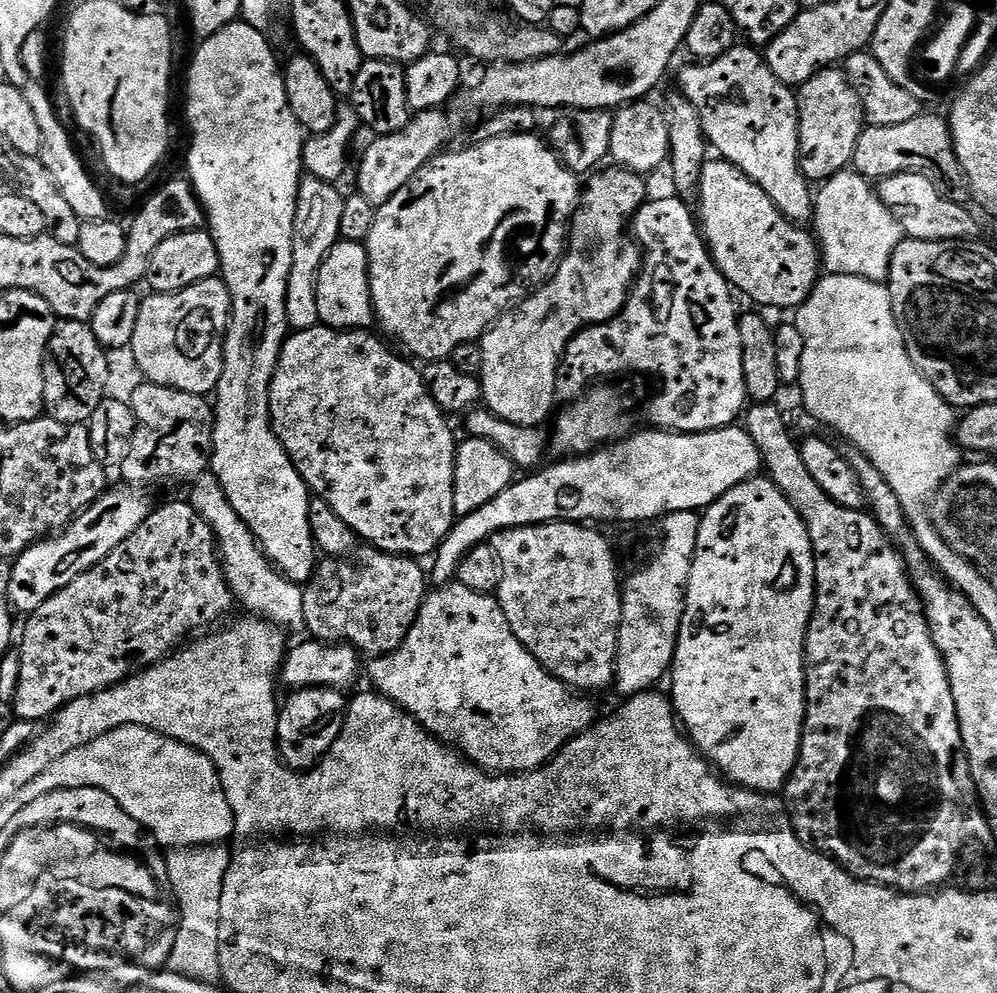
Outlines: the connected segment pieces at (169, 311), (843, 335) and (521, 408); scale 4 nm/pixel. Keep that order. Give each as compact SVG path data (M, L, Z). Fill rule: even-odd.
M223 279L203 280L177 292L148 294L140 301L138 326L134 326L131 347L145 381L153 384L169 384L190 394L207 397L215 393L216 384L222 378L224 365L224 335L232 314L232 296Z
M825 275L816 281L816 288L806 298L806 302L800 305L795 313L794 322L802 330L806 342L806 350L802 350L802 370L798 381L798 389L800 388L800 396L804 399L805 410L814 419L829 424L836 432L841 432L853 444L851 446L853 449L863 452L870 462L874 462L874 466L882 474L882 478L886 478L890 490L894 490L894 494L898 494L898 500L902 502L906 510L927 509L937 490L955 474L957 468L962 464L962 459L960 460L962 449L954 435L958 427L958 412L946 402L946 398L942 398L942 394L938 394L938 390L934 390L934 386L930 386L930 382L918 370L918 366L914 366L904 345L898 322L892 313L892 297L888 293L887 287L884 284L870 282L866 278L858 278L857 276Z
M605 167L587 177L588 184L586 180L579 208L570 228L568 247L557 264L556 271L539 288L494 321L478 341L482 350L482 370L478 379L483 403L494 414L498 414L498 418L506 418L506 422L514 422L527 428L540 428L543 420L548 415L553 415L552 403L557 403L558 400L556 379L560 360L564 357L569 342L589 324L601 324L611 316L617 316L628 300L636 277L642 271L642 249L630 235L630 221L646 203L645 177L626 167L611 167Z

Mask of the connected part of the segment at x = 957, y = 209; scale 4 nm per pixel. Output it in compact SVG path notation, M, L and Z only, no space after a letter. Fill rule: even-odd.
M899 172L879 181L880 201L888 208L902 214L902 232L910 240L966 240L977 235L976 220L963 207L961 201L953 200L942 191L941 185L927 172Z

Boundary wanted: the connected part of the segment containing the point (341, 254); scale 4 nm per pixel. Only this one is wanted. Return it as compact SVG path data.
M337 240L320 267L316 293L320 324L323 327L341 330L371 329L376 319L376 311L372 308L372 291L368 281L367 247L358 242Z

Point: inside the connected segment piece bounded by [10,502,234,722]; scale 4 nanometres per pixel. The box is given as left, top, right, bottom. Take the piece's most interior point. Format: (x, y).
(166, 581)

